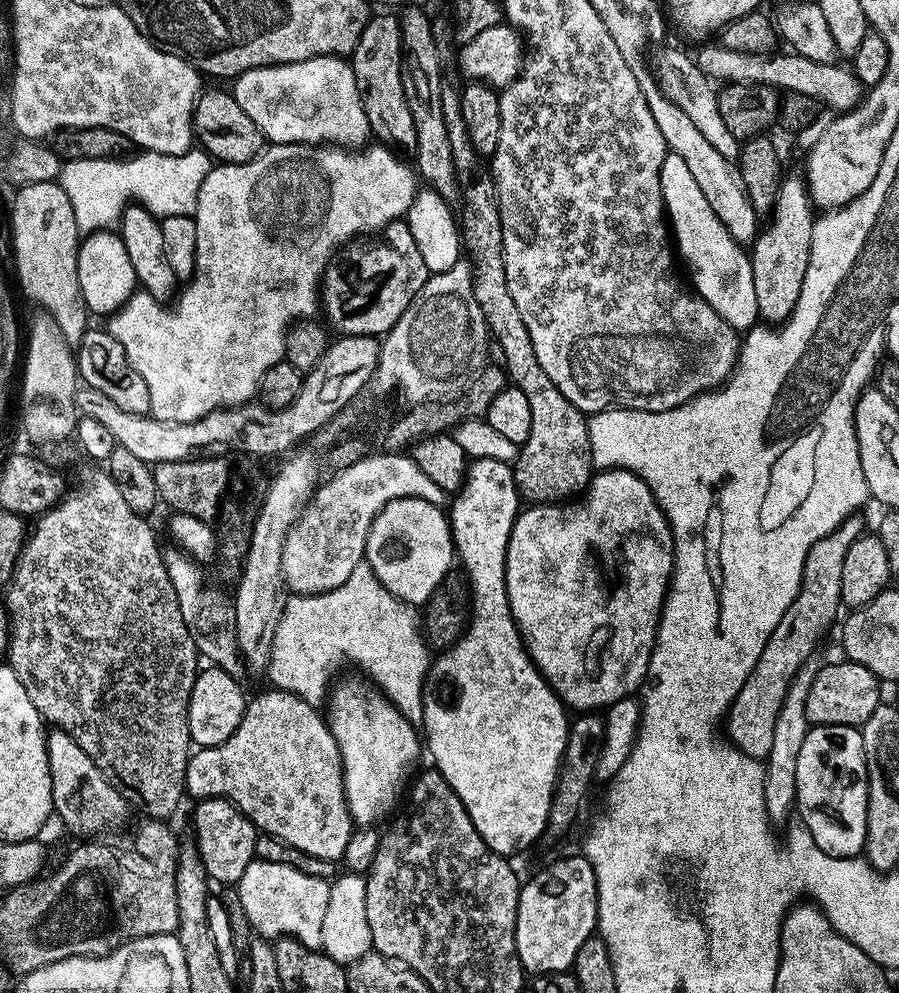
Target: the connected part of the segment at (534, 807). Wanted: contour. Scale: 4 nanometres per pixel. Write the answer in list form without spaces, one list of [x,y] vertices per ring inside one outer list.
[[[473,459],[463,488],[453,500],[456,501],[452,504],[452,512],[450,504],[452,542],[459,563],[460,560],[464,563],[462,572],[472,593],[472,614],[468,631],[459,642],[433,659],[424,684],[422,732],[424,729],[427,751],[432,751],[432,760],[436,763],[433,764],[435,771],[440,772],[446,782],[450,782],[454,794],[462,798],[486,846],[499,856],[512,858],[515,852],[538,843],[540,836],[542,840],[548,831],[560,766],[564,763],[564,751],[568,749],[570,712],[528,657],[528,649],[510,610],[506,582],[508,547],[516,519],[522,511],[522,497],[513,465],[506,461]]]

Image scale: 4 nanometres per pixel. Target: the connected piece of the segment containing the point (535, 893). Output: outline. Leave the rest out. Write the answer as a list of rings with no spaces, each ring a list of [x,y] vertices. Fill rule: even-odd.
[[[568,856],[542,869],[520,889],[516,945],[525,973],[538,977],[572,972],[576,967],[578,950],[597,935],[599,922],[598,878],[587,856]]]

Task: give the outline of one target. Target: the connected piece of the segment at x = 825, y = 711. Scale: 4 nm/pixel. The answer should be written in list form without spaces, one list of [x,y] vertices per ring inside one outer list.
[[[843,662],[844,664],[825,663],[821,667],[806,699],[806,718],[809,725],[817,728],[830,726],[850,726],[863,729],[870,722],[874,712],[882,705],[880,688],[882,681],[866,666]]]

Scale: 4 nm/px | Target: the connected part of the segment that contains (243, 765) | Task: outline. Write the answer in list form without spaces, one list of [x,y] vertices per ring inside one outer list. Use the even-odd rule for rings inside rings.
[[[277,690],[269,691],[265,696],[258,697],[256,701],[253,699],[251,703],[247,705],[241,725],[238,726],[237,732],[229,741],[217,748],[201,748],[193,755],[192,759],[188,761],[187,795],[191,797],[191,799],[193,796],[193,801],[196,802],[227,798],[251,818],[252,825],[263,833],[263,835],[278,838],[282,842],[294,846],[294,850],[303,850],[306,854],[314,854],[314,858],[326,858],[333,862],[343,861],[347,846],[349,846],[354,833],[354,823],[347,804],[346,786],[344,785],[344,762],[343,756],[340,753],[339,744],[331,734],[327,719],[321,714],[319,716],[319,714],[316,713],[317,709],[313,707],[313,705],[308,704],[293,693]]]

